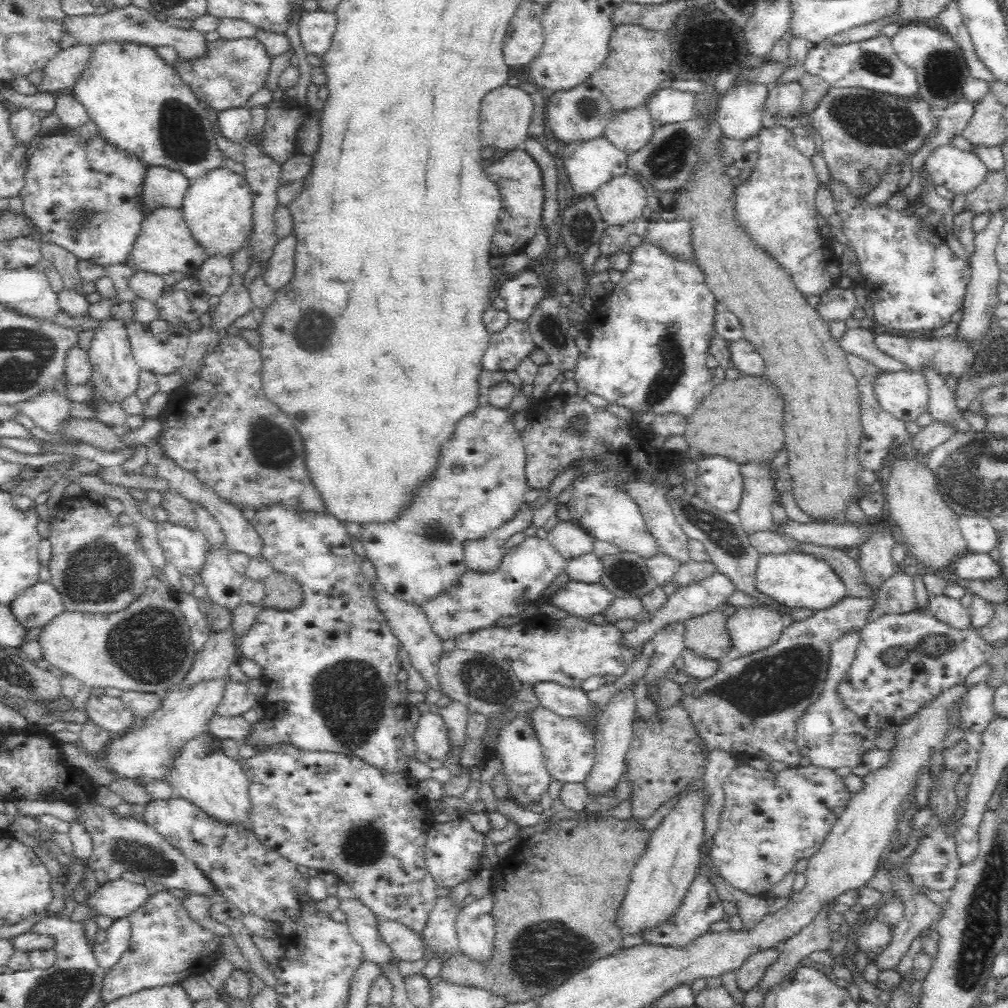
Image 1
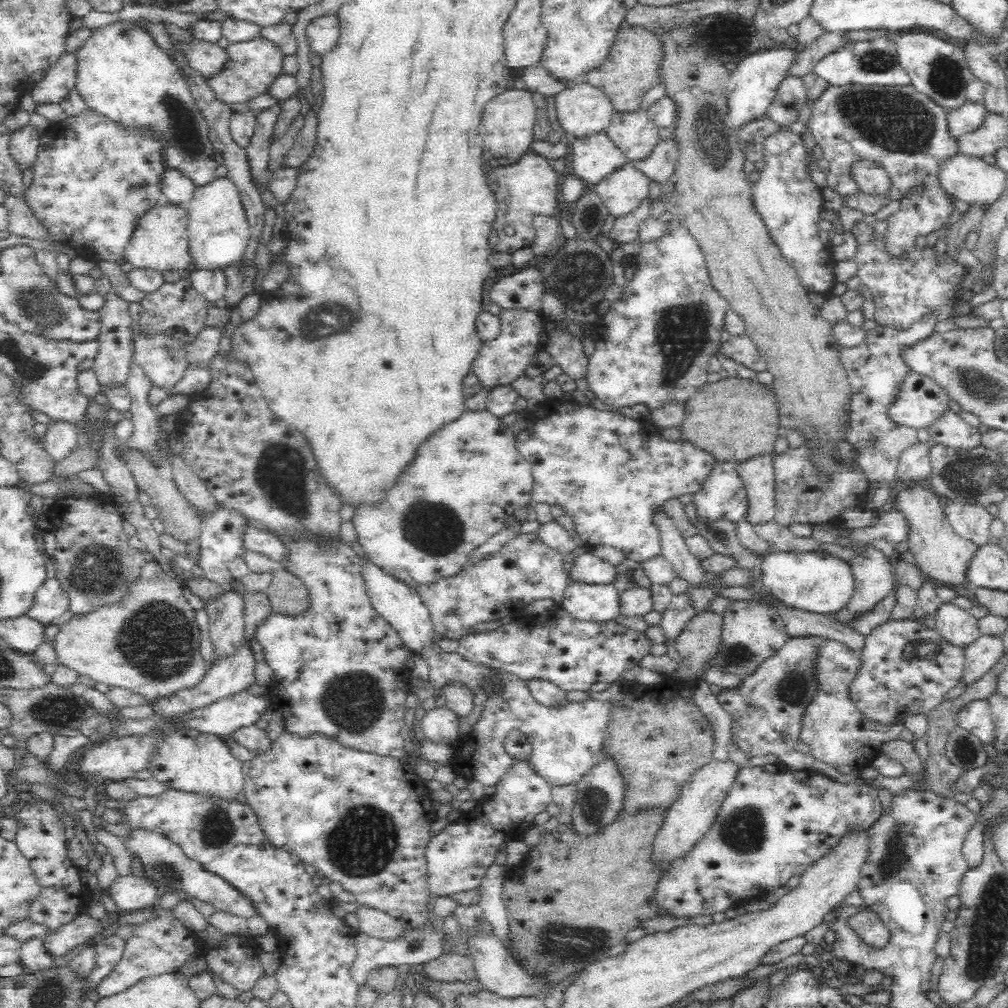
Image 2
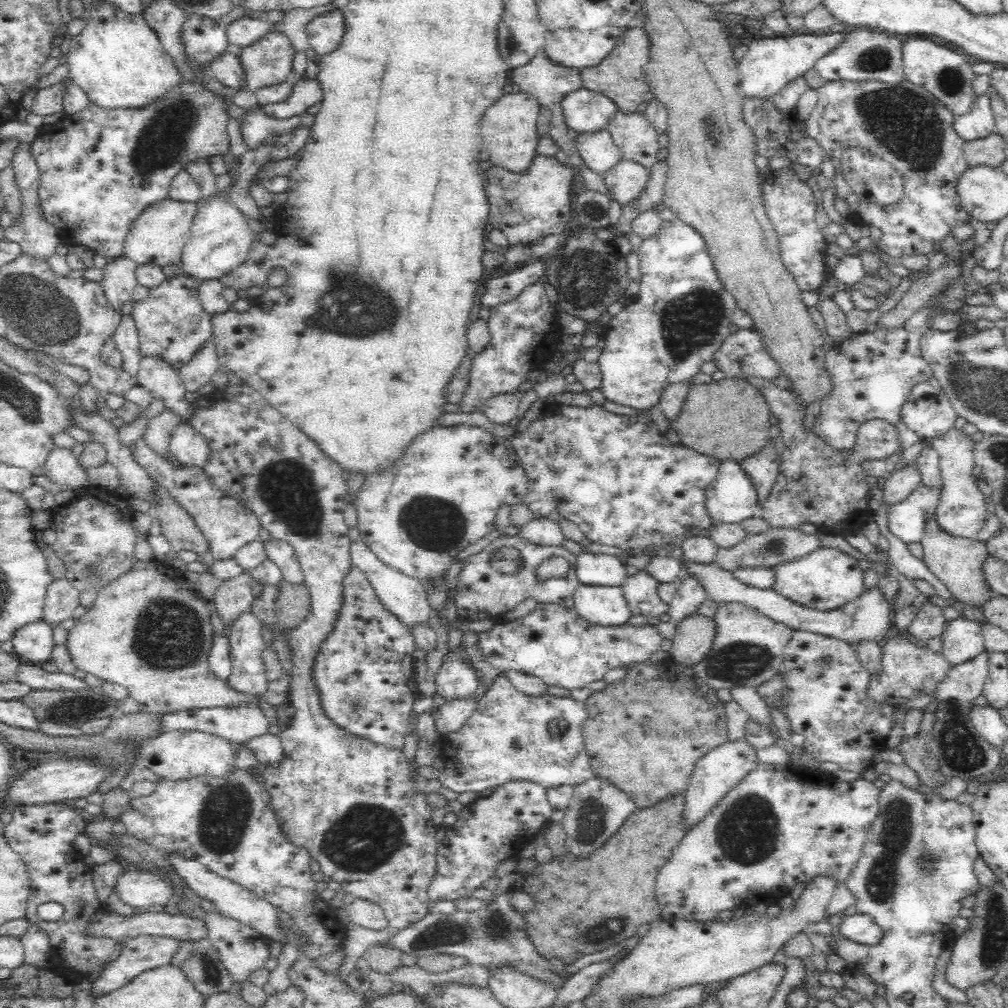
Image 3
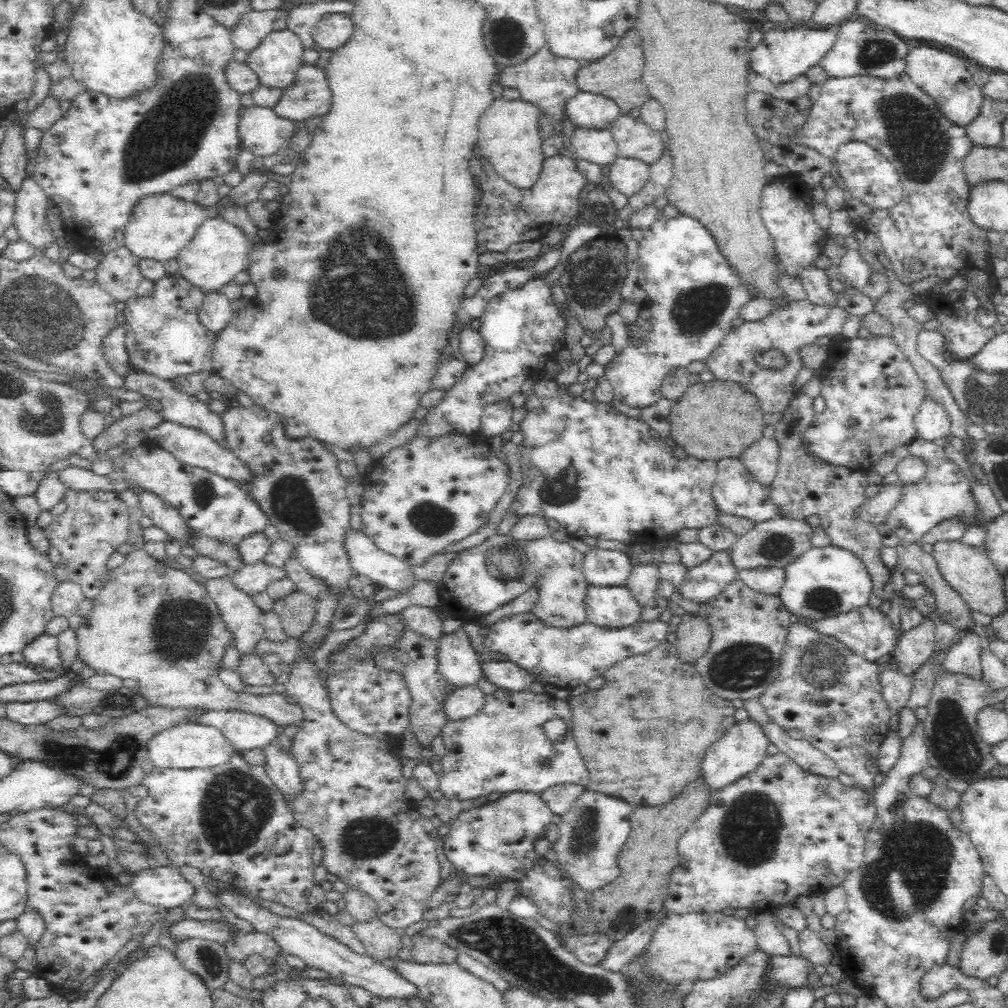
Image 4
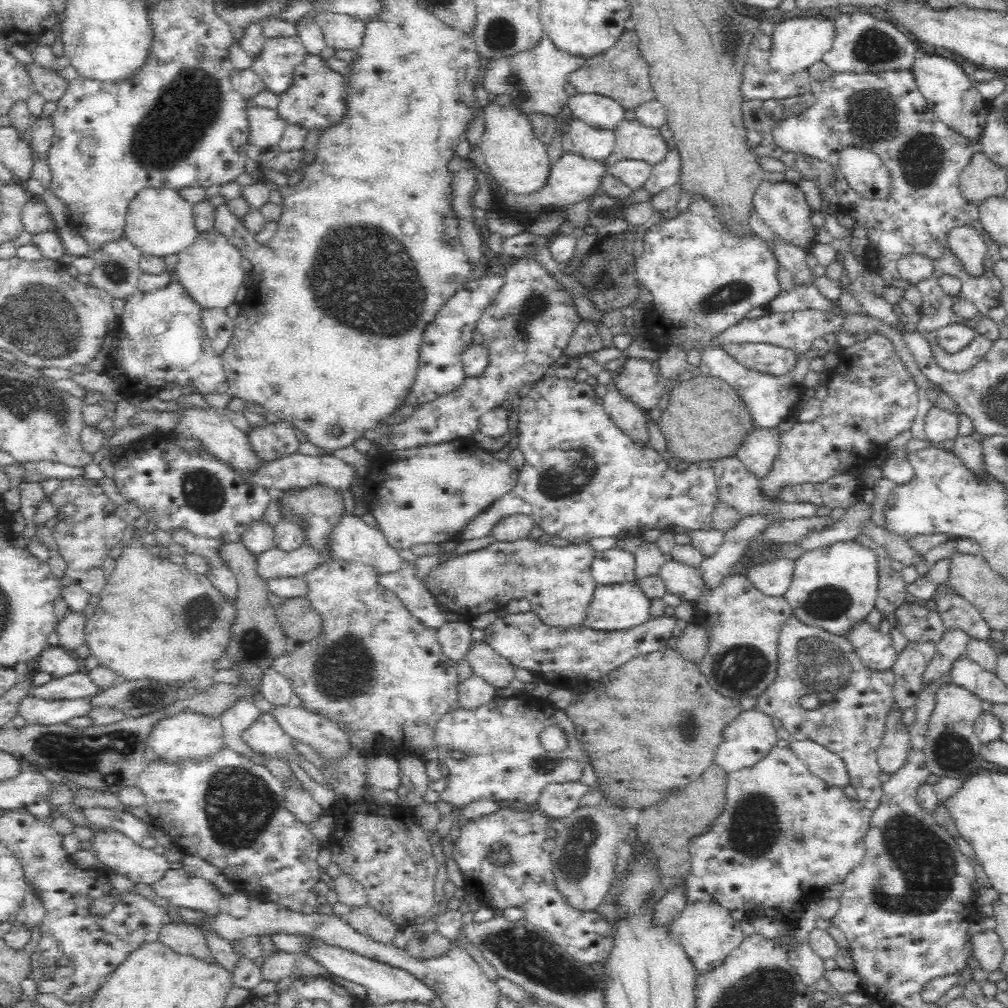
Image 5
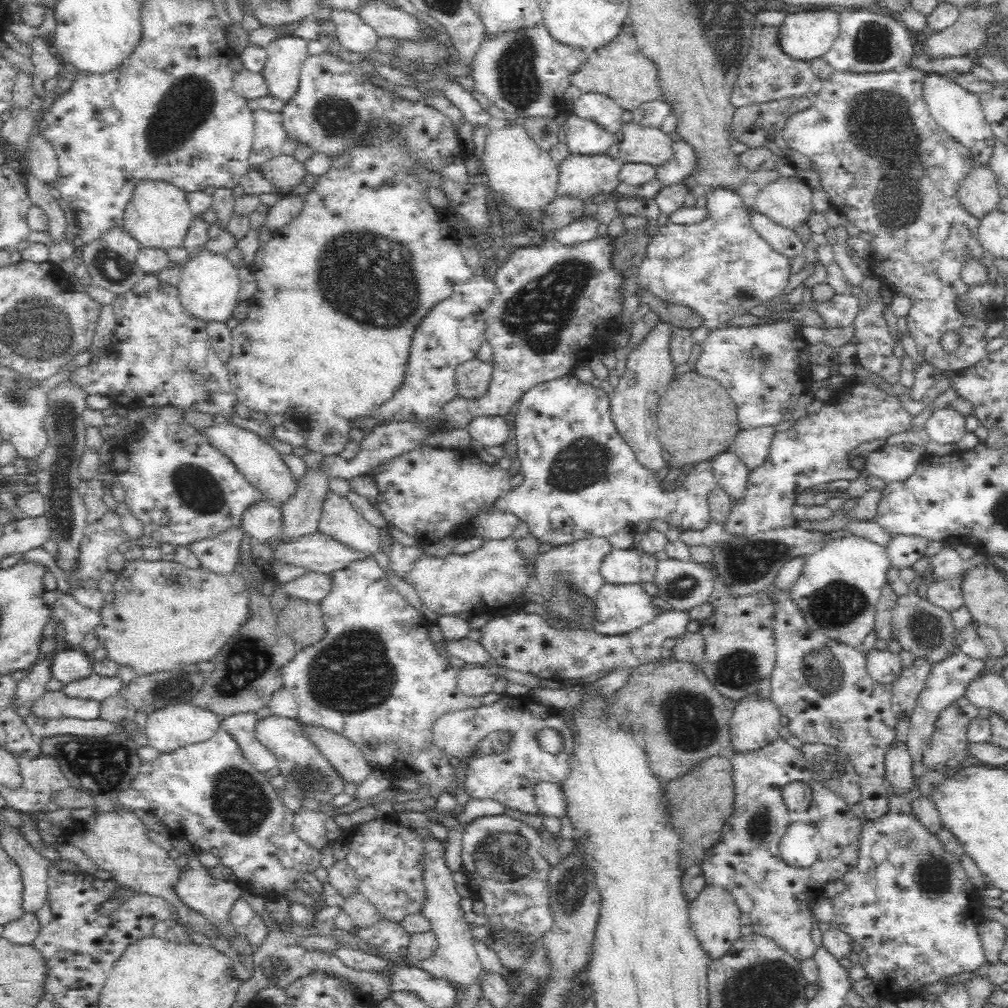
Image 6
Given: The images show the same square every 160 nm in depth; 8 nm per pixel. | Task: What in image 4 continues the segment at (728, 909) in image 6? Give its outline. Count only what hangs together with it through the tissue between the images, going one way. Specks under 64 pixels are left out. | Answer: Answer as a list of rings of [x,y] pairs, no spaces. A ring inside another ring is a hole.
[[[722,911],[670,912],[656,928],[646,948],[646,965],[654,977],[666,978],[666,981],[676,984],[681,980],[694,982],[724,974],[756,947],[753,929],[748,928],[742,918],[726,916]]]

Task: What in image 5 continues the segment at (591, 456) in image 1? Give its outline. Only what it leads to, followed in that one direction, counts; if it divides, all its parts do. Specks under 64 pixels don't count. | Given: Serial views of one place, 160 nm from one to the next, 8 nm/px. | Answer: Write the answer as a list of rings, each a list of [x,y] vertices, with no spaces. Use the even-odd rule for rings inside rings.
[[[550,374],[549,377],[538,380],[528,396],[524,397],[518,408],[518,420],[517,431],[519,440],[519,449],[522,452],[522,456],[525,458],[525,463],[521,469],[519,469],[518,482],[516,486],[510,492],[503,494],[498,500],[495,500],[487,506],[480,514],[472,517],[472,520],[464,526],[458,536],[458,541],[467,541],[483,538],[491,535],[491,530],[498,524],[498,521],[505,516],[513,514],[522,514],[530,517],[534,526],[540,528],[546,536],[552,538],[563,538],[573,544],[582,544],[588,542],[591,538],[611,537],[618,539],[627,537],[640,537],[645,530],[660,529],[661,531],[672,529],[675,526],[684,527],[688,530],[708,530],[713,528],[711,521],[711,514],[714,510],[716,499],[719,492],[717,491],[717,478],[713,471],[712,461],[700,461],[689,463],[689,467],[682,472],[679,472],[674,468],[673,463],[669,458],[660,452],[654,452],[650,448],[646,450],[636,450],[636,446],[632,444],[632,441],[622,434],[621,430],[610,420],[610,417],[606,414],[603,408],[603,399],[600,396],[596,396],[595,386],[592,386],[586,381],[578,382],[576,379],[566,379],[555,377],[554,374]]]

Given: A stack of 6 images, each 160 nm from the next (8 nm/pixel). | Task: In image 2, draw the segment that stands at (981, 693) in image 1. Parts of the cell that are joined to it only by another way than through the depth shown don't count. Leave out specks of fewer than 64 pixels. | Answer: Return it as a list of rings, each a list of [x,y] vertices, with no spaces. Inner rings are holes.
[[[986,699],[973,700],[958,708],[956,724],[972,732],[984,744],[994,746],[997,742],[996,725]]]

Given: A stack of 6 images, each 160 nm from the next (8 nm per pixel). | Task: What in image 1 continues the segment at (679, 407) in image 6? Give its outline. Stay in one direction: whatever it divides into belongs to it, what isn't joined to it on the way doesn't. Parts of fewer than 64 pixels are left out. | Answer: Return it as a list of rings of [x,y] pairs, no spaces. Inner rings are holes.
[[[765,376],[715,381],[710,393],[687,416],[684,436],[689,448],[707,456],[724,456],[738,462],[768,462],[782,448],[782,398]],[[754,388],[754,390],[752,390]],[[752,392],[752,398],[750,398]],[[750,402],[750,410],[748,410]]]

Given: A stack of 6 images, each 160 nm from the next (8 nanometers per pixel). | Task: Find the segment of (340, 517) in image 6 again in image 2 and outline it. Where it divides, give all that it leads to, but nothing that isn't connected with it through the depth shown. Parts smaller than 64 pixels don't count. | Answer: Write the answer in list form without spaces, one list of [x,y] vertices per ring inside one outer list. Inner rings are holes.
[[[366,553],[364,556],[359,556],[359,561],[361,562],[361,575],[365,580],[366,592],[374,605],[374,609],[398,631],[404,645],[414,652],[414,655],[417,655],[417,652],[430,641],[434,643],[433,634],[435,632],[432,630],[430,611],[420,600],[417,587],[410,586],[402,579],[383,571]]]

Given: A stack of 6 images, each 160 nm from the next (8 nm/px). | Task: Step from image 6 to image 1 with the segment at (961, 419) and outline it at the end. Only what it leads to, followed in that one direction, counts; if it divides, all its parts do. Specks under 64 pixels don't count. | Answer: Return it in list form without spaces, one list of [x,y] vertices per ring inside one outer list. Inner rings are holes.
[[[922,371],[885,372],[874,389],[885,413],[902,422],[914,422],[929,411],[930,387]]]

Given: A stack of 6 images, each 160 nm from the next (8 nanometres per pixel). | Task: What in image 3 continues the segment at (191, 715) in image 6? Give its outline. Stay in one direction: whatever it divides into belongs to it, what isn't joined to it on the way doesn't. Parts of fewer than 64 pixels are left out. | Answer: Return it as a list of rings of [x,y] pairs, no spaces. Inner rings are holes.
[[[171,730],[144,742],[138,758],[160,779],[184,779],[204,774],[224,776],[236,768],[235,749],[226,739],[214,734],[199,730]]]

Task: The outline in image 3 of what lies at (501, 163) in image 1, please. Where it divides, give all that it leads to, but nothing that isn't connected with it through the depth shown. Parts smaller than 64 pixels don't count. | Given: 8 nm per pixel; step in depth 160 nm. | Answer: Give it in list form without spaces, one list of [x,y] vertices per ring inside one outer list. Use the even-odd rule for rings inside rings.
[[[537,155],[526,174],[514,174],[492,165],[483,172],[483,187],[488,201],[488,218],[484,227],[485,241],[483,247],[485,250],[497,252],[500,255],[505,254],[502,246],[492,243],[488,235],[492,230],[500,230],[508,239],[510,245],[529,245],[548,234],[566,235],[566,226],[570,219],[574,217],[572,199],[570,190],[572,190],[572,180],[576,178],[576,170],[570,165],[562,164],[555,157]]]

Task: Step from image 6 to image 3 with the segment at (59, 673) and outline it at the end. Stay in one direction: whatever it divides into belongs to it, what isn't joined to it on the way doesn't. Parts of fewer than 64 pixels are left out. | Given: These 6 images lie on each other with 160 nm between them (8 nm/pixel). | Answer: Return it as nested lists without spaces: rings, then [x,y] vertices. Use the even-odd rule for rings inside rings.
[[[44,620],[24,626],[11,642],[16,656],[30,664],[50,661],[55,645],[52,627]]]

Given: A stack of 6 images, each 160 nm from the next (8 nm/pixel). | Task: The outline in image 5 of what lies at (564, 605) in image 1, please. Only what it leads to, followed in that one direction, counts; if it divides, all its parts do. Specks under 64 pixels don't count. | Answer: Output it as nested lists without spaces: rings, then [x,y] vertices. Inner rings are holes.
[[[623,582],[597,585],[581,624],[592,630],[614,632],[640,626],[650,619],[650,598],[644,594],[637,582]]]

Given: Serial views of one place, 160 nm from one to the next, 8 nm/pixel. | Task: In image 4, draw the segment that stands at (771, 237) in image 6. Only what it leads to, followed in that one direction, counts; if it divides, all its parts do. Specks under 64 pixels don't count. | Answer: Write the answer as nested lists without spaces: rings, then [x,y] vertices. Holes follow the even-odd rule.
[[[815,265],[804,266],[798,270],[798,279],[808,299],[818,306],[837,305],[838,294],[830,288],[830,279]]]

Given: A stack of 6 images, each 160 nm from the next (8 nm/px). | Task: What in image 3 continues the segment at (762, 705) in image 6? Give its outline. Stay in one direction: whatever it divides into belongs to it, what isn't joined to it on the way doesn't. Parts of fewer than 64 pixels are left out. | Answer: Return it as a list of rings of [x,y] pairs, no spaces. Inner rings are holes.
[[[744,738],[726,740],[720,746],[712,748],[698,760],[694,773],[690,776],[689,784],[684,790],[687,795],[685,821],[688,828],[702,820],[724,795],[738,785],[759,764],[757,749]]]

